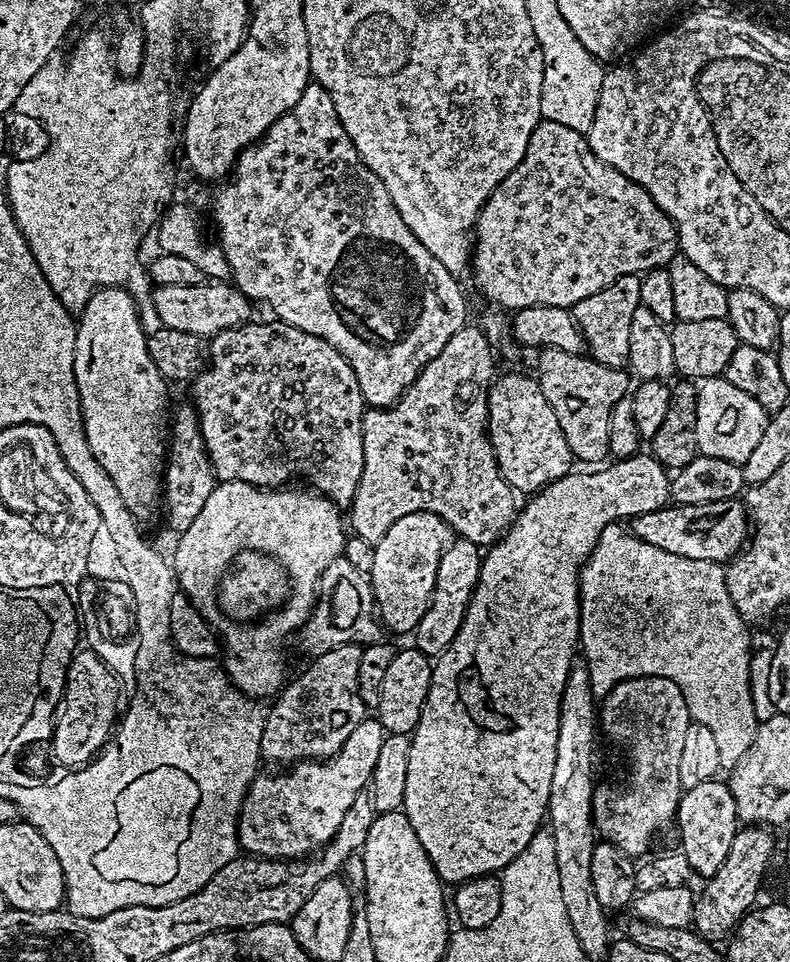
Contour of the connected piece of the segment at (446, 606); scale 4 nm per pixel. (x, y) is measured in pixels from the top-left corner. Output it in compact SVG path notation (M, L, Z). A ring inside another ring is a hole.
M468 540L468 548L456 548L453 542L447 545L439 560L438 578L432 591L428 611L412 633L413 645L430 658L439 657L452 644L467 612L470 596L480 577L482 552L479 545ZM452 564L452 568L448 568Z

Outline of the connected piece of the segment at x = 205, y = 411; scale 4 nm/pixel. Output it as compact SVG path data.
M249 322L239 328L231 328L211 337L206 348L206 367L194 377L190 384L192 387L190 404L196 409L196 416L200 420L200 433L208 451L208 461L212 463L213 474L220 482L246 482L250 486L265 490L280 490L285 486L295 485L292 483L297 480L300 483L297 485L323 496L325 500L332 501L337 508L351 509L352 499L358 490L358 482L362 478L362 466L364 465L362 434L364 433L366 405L362 390L358 386L358 378L350 362L346 362L344 355L334 346L330 346L330 342L326 342L321 336L306 334L306 330L298 330L283 322L256 323Z

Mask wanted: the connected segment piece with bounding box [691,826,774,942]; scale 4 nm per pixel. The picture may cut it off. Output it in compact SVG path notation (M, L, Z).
M744 826L737 829L734 841L725 862L717 874L707 879L701 894L697 895L693 906L692 928L699 936L713 942L724 934L729 935L734 923L757 903L760 886L764 880L768 862L774 852L774 838L769 829L762 826Z

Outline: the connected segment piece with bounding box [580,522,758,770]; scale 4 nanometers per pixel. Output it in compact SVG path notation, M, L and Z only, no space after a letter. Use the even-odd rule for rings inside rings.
M608 523L580 571L580 644L582 656L584 652L588 659L584 660L593 695L603 698L613 686L635 676L670 678L686 698L689 717L714 730L724 770L735 768L746 750L750 750L758 727L751 698L752 652L748 648L747 627L744 617L732 607L721 565L658 550L658 546L642 542L623 523Z

